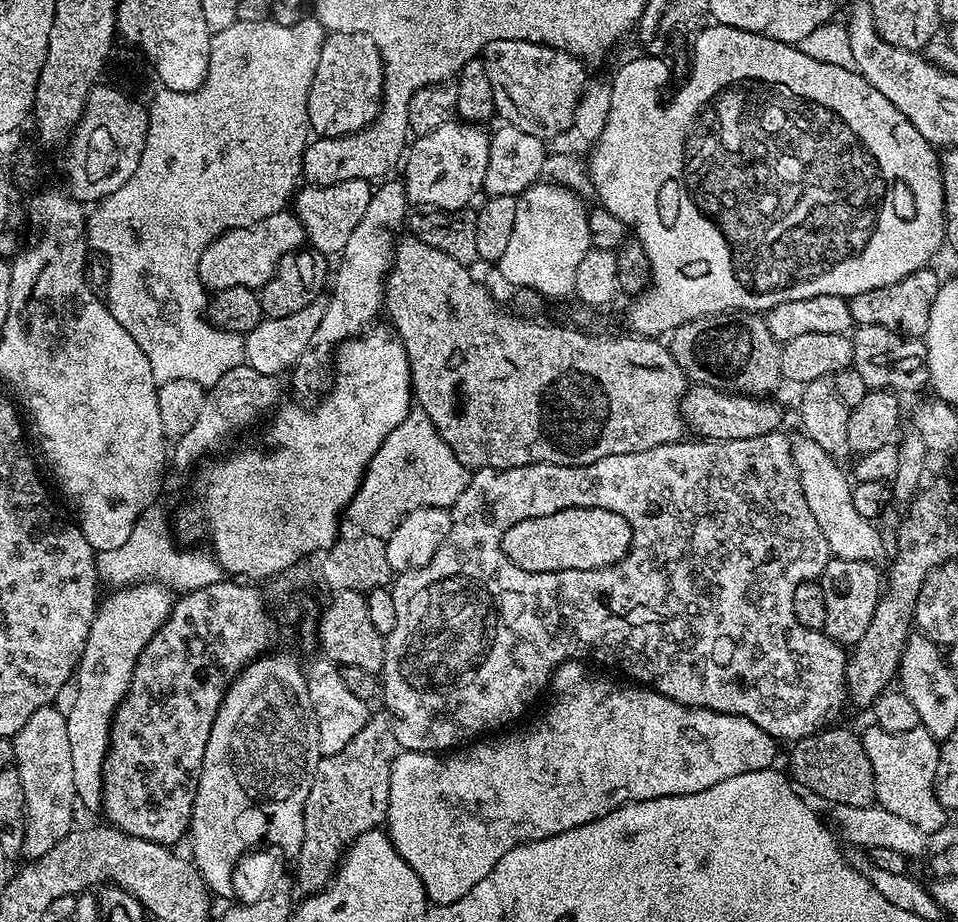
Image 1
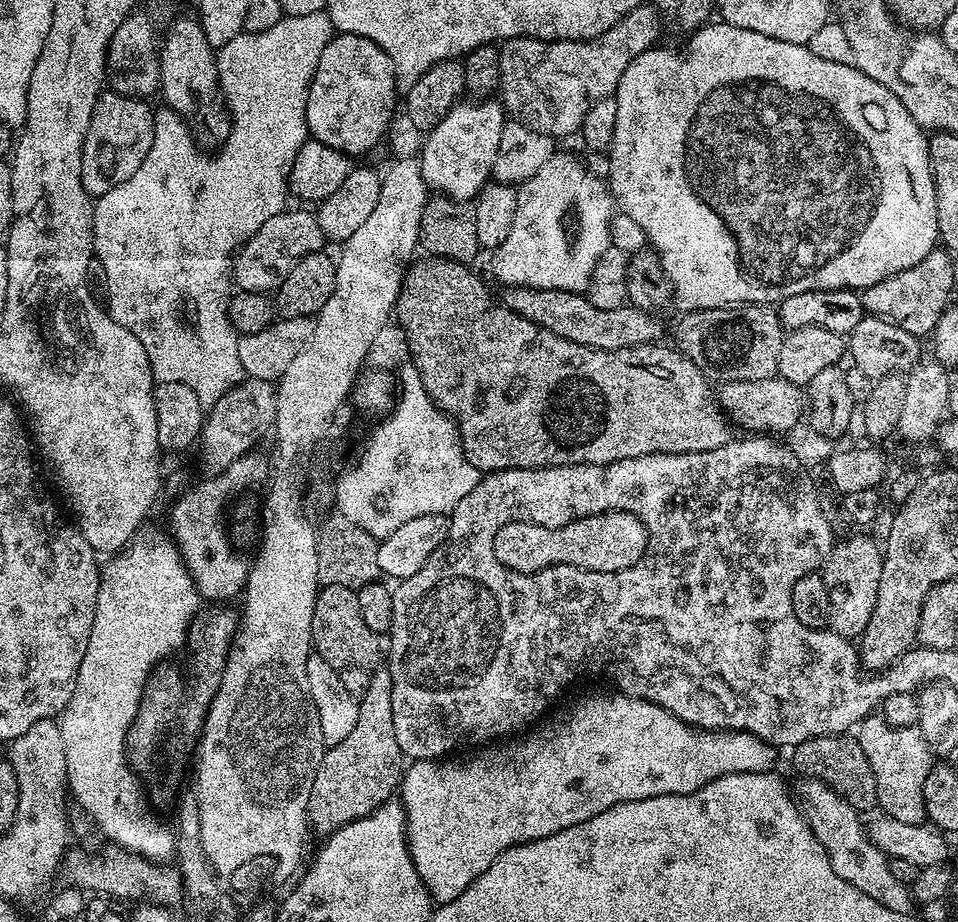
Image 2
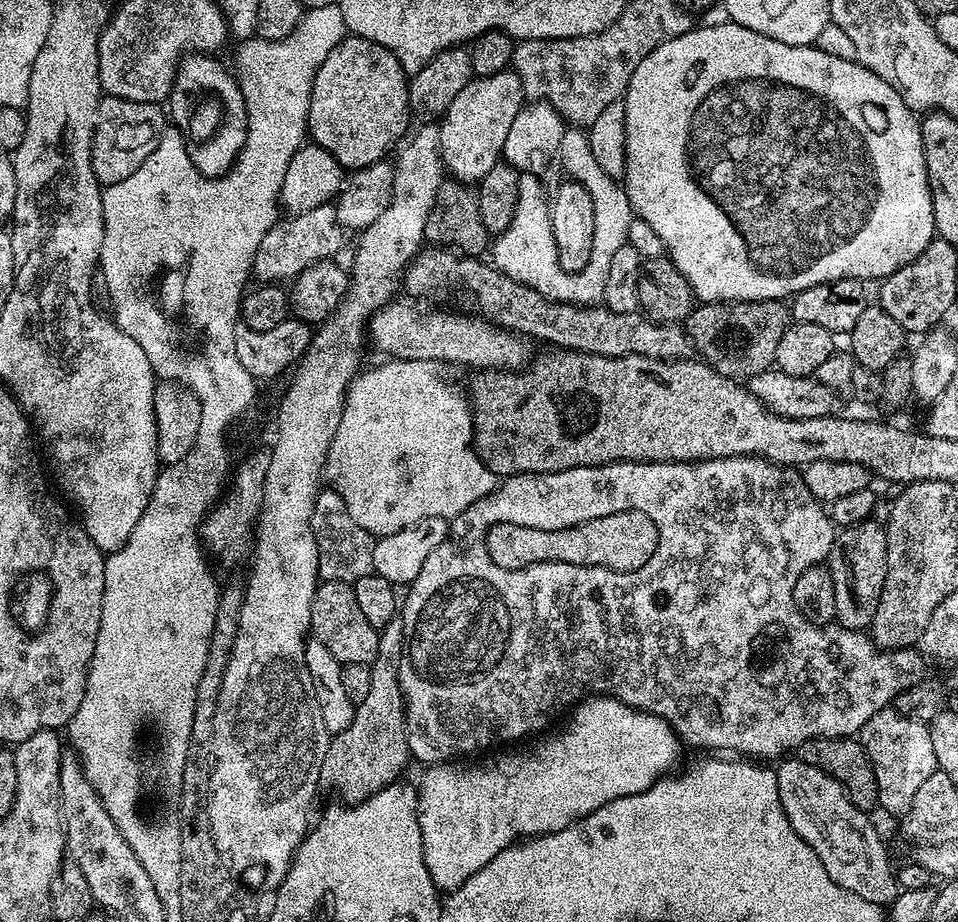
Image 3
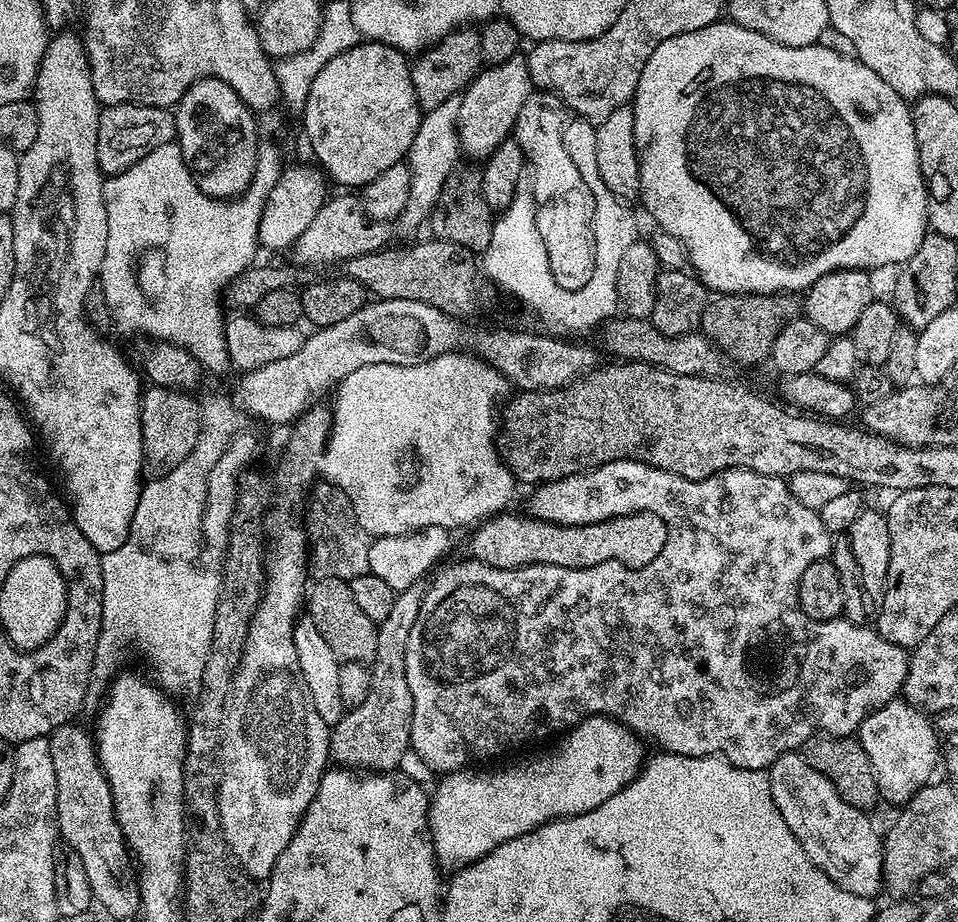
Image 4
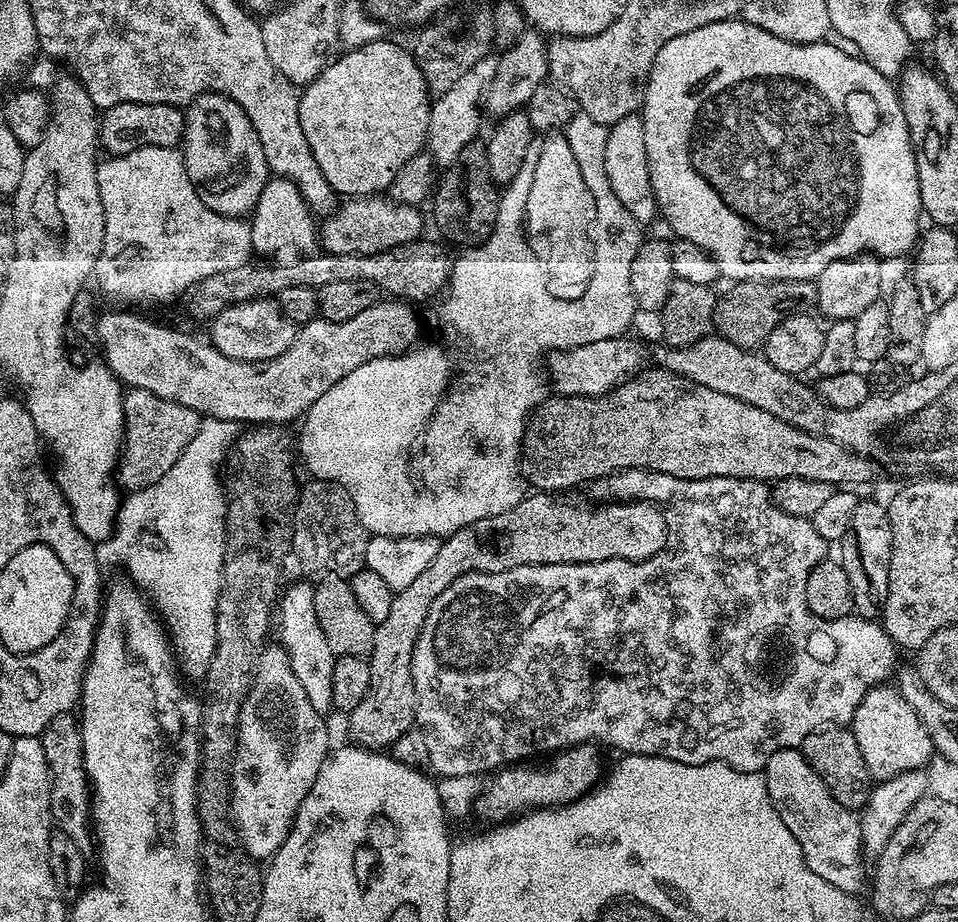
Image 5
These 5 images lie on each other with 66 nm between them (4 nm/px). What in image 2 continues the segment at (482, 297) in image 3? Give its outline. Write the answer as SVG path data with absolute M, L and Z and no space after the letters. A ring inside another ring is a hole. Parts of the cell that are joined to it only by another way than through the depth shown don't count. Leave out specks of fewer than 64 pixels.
M508 286L504 292L503 307L518 314L521 320L542 326L570 342L589 350L622 350L639 344L655 344L661 339L660 324L651 311L625 306L618 310L598 310L587 295L564 289L536 289Z

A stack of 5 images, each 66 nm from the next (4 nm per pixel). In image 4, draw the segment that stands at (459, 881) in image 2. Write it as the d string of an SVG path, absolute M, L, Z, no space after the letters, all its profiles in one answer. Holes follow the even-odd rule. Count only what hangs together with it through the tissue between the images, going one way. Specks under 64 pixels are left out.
M587 716L581 724L577 724L575 728L570 728L563 733L556 742L557 744L553 748L548 748L545 752L538 753L536 760L522 765L521 768L500 768L497 772L472 772L476 770L445 772L437 779L440 781L436 784L436 793L434 791L431 793L428 806L428 833L432 835L432 845L436 851L436 862L441 869L457 868L456 870L463 870L471 866L478 858L490 854L490 850L496 849L500 844L510 842L527 832L533 832L538 826L549 824L552 820L565 820L567 816L586 814L590 810L594 810L594 806L602 806L602 802L606 802L606 798L614 798L614 794L618 794L620 788L624 788L631 782L646 763L646 755L644 756L645 741L637 736L636 733L631 732L628 725L621 724L619 720L613 720L610 716Z

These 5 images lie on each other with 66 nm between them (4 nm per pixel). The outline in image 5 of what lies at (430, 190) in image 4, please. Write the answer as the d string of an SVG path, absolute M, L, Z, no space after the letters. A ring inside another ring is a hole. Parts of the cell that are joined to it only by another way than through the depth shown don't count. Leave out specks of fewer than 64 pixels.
M492 56L480 59L470 70L466 70L458 78L458 82L455 82L450 90L433 99L426 151L437 165L449 166L454 163L462 148L477 139L476 131L480 128L480 116L482 117L482 101L492 78L494 78L497 68L496 61L497 59Z

